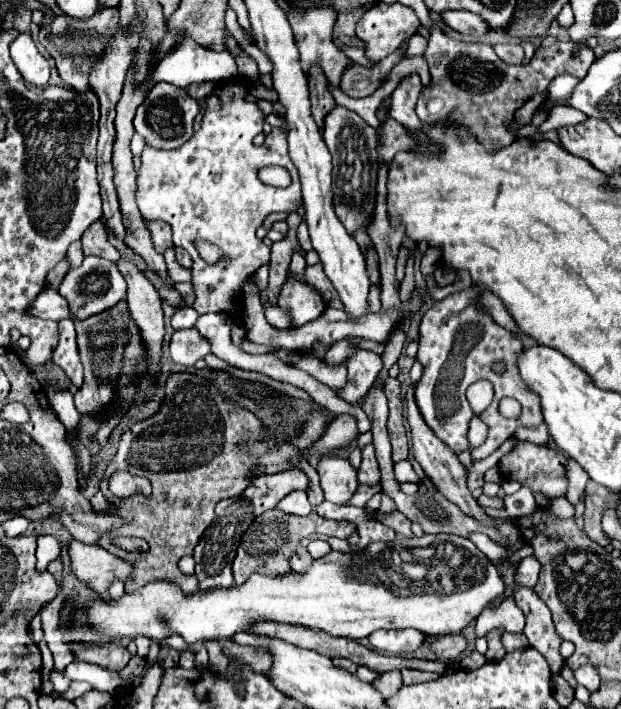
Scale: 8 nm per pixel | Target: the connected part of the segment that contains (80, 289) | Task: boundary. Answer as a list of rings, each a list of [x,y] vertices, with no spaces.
[[[86,256],[80,268],[72,268],[66,278],[62,280],[58,292],[68,300],[70,310],[72,310],[72,318],[88,318],[94,316],[98,312],[104,312],[108,308],[112,308],[114,304],[118,304],[120,300],[124,300],[126,296],[126,280],[120,274],[118,266],[112,264],[110,260],[98,258],[98,256]]]

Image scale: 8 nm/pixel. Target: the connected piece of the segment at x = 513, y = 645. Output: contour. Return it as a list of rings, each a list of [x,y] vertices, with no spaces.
[[[504,632],[504,634],[502,634],[502,644],[504,644],[506,652],[514,652],[514,650],[526,648],[526,646],[528,646],[528,640],[526,640],[524,634],[510,634],[510,632]]]

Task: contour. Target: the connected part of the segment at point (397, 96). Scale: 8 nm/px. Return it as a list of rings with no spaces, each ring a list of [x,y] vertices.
[[[408,74],[406,78],[402,78],[398,88],[392,92],[392,108],[388,112],[396,122],[404,124],[404,128],[412,132],[422,128],[422,122],[414,112],[420,90],[422,90],[422,82],[418,74]]]

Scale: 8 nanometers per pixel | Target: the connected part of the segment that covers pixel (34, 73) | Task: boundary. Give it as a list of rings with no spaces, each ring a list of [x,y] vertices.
[[[20,34],[10,44],[10,56],[12,56],[16,68],[20,70],[20,74],[24,76],[26,82],[36,84],[36,86],[48,84],[50,66],[46,62],[46,58],[38,52],[30,34]]]

